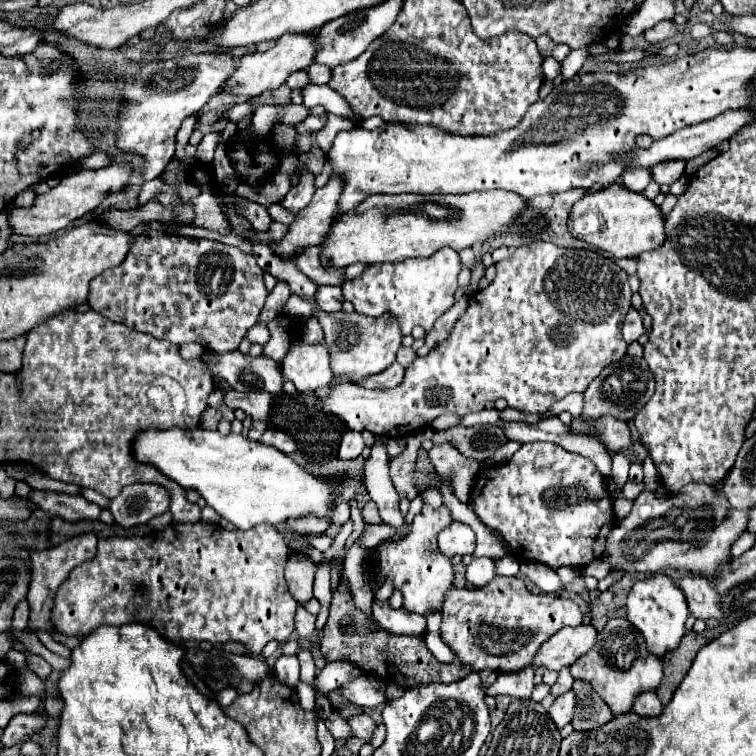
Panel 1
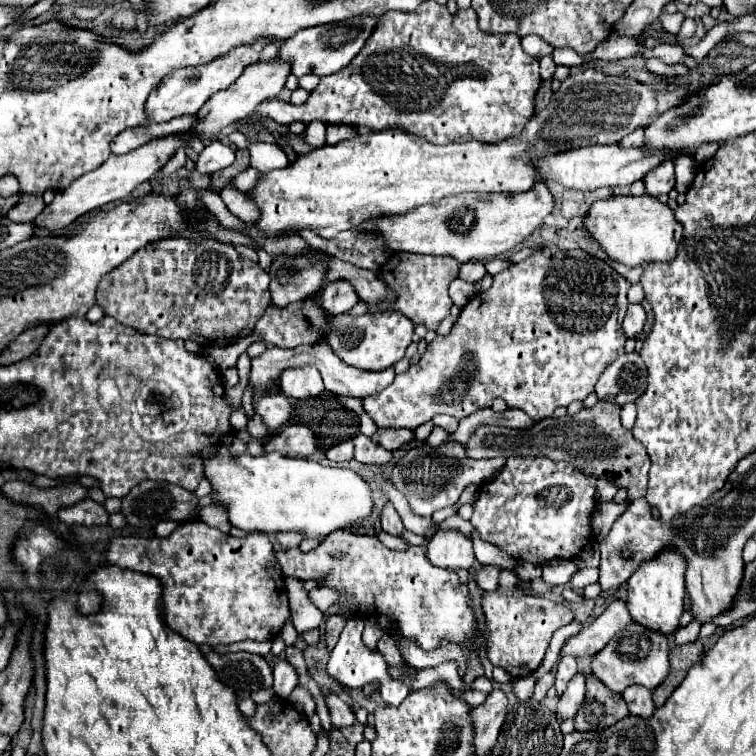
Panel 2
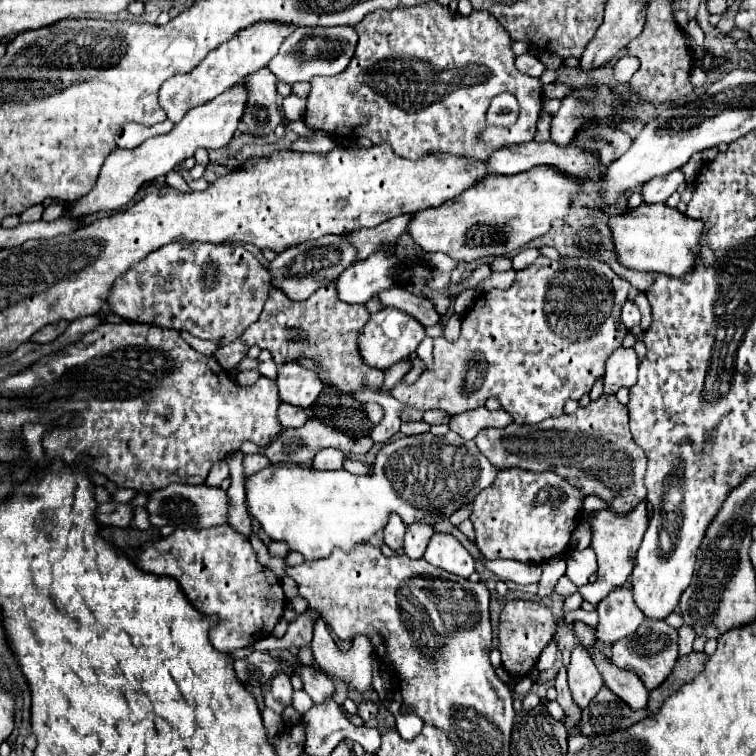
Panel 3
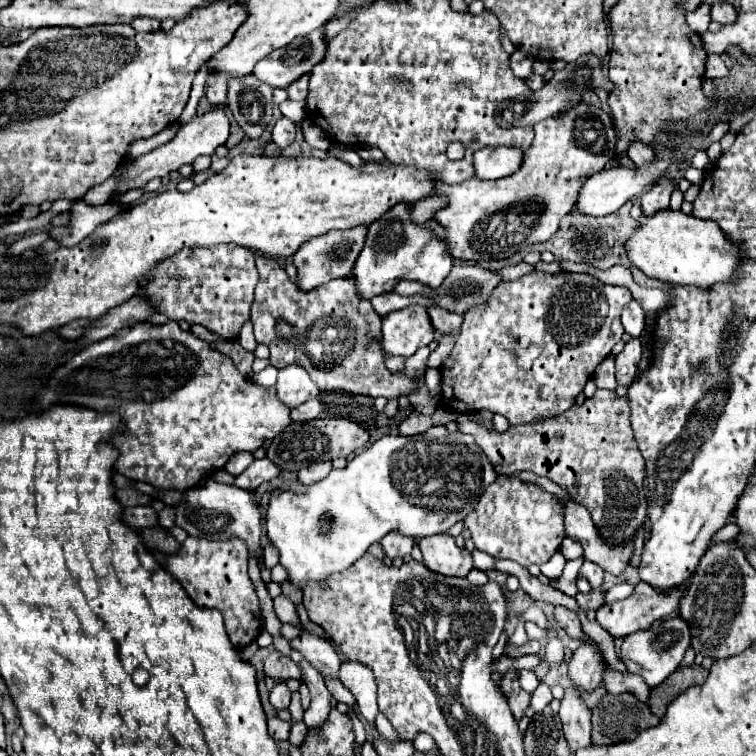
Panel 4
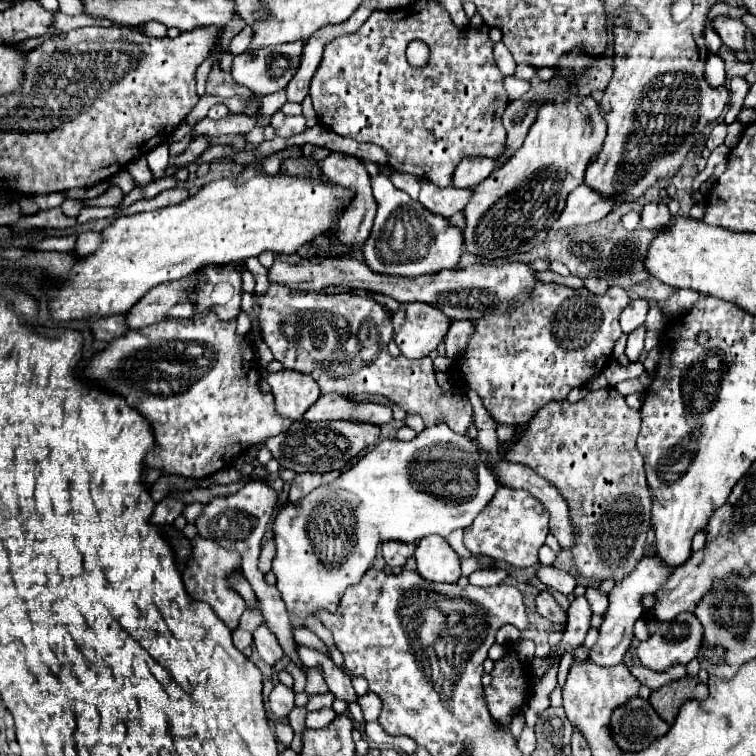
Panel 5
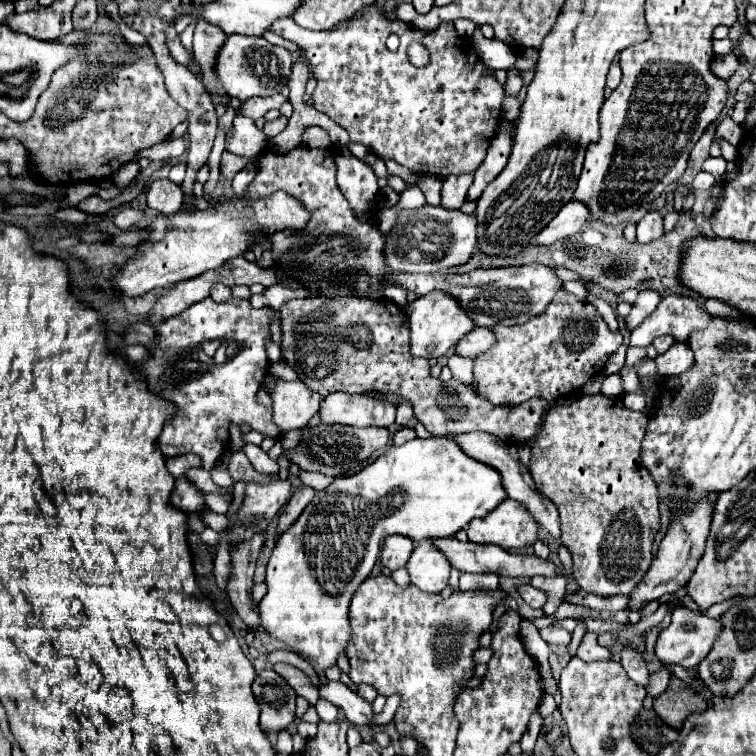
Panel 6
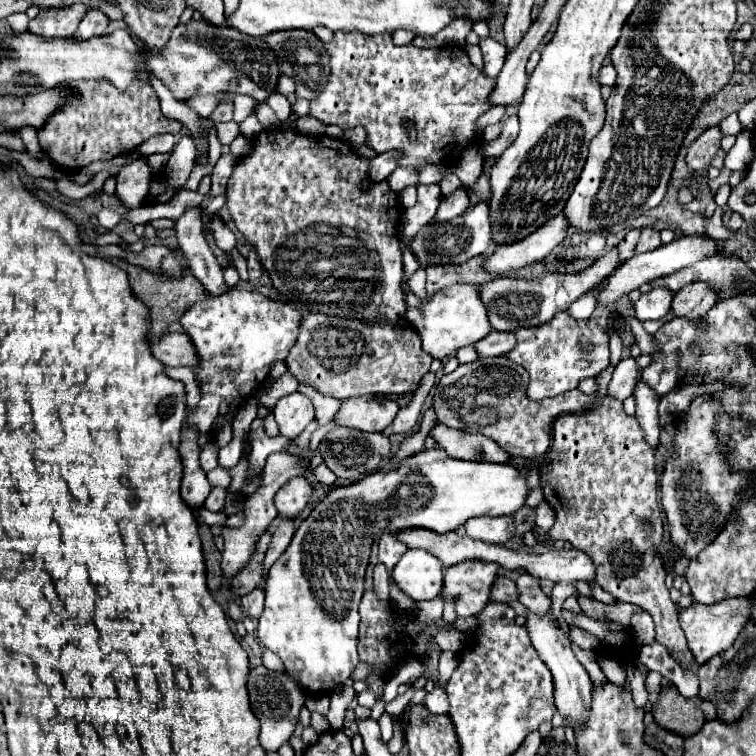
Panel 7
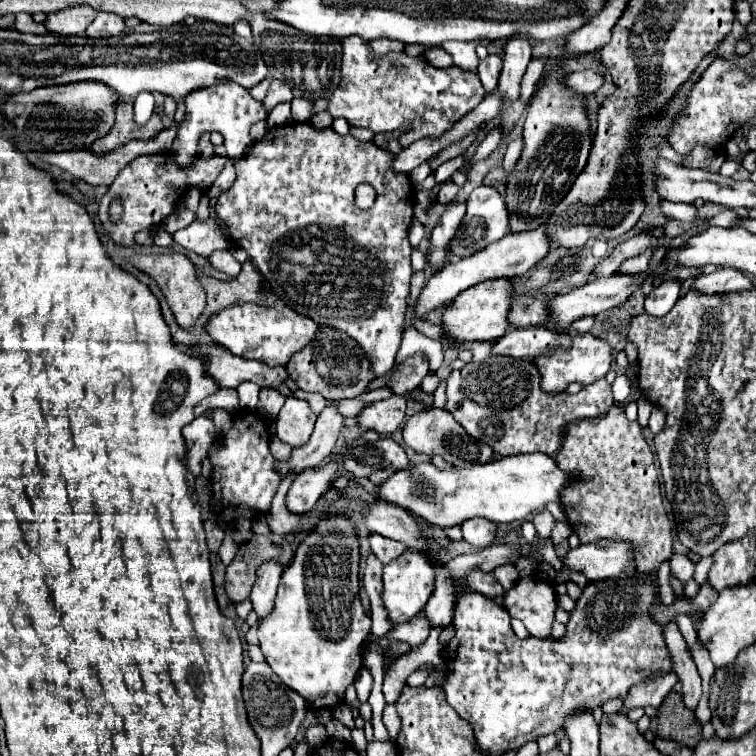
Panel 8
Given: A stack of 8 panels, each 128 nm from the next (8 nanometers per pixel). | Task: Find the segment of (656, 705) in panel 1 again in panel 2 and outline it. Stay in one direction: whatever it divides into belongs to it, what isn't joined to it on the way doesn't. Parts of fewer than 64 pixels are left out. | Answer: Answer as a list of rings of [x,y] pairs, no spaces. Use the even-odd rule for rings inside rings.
[[[630,686],[624,690],[622,694],[624,702],[628,704],[630,714],[634,716],[642,716],[642,718],[650,718],[656,710],[654,702],[652,702],[652,692],[648,688],[642,686]]]

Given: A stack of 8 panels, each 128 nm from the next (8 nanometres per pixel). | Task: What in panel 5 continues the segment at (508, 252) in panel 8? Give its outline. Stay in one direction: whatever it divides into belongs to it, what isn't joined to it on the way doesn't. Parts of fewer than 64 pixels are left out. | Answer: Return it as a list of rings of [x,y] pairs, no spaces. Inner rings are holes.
[[[582,184],[570,192],[566,208],[556,222],[556,228],[598,222],[606,218],[612,212],[612,208],[614,208],[612,200],[606,200],[600,192],[594,192],[594,188]]]

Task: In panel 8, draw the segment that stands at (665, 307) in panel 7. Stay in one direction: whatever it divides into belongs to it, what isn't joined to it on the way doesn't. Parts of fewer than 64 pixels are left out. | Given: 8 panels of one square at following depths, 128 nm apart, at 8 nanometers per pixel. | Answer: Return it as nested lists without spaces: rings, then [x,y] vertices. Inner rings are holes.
[[[666,280],[658,288],[654,288],[644,300],[644,312],[650,316],[666,316],[676,304],[680,294],[678,280]]]

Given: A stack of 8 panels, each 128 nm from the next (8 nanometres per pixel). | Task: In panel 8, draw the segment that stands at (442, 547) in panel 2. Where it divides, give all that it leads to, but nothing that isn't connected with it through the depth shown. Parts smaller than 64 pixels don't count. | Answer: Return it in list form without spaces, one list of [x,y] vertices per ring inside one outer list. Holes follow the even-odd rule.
[[[406,550],[398,560],[392,560],[384,566],[384,604],[390,612],[390,620],[398,626],[402,622],[408,622],[412,616],[416,616],[430,598],[430,592],[434,592],[434,564],[426,554],[410,552]]]

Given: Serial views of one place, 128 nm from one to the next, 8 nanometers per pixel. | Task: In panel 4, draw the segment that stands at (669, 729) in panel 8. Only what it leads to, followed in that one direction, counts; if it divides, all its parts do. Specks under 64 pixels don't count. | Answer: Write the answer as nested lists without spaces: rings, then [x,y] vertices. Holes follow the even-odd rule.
[[[692,664],[692,666],[680,666],[676,672],[672,672],[660,686],[652,688],[652,694],[648,698],[650,710],[662,718],[666,714],[666,702],[672,700],[674,696],[678,696],[682,690],[694,686],[694,684],[704,684],[704,680],[708,678],[708,670],[700,664]]]

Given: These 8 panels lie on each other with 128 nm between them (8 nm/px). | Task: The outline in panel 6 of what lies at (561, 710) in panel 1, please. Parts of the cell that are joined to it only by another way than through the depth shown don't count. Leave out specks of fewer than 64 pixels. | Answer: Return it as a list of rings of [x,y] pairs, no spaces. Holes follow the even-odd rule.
[[[704,500],[704,502],[698,502],[696,508],[688,516],[686,514],[682,516],[680,512],[672,514],[670,528],[668,528],[666,536],[662,538],[658,552],[656,552],[650,568],[646,570],[646,576],[642,578],[642,584],[638,584],[638,588],[634,588],[634,592],[630,592],[630,596],[628,596],[630,610],[636,612],[644,604],[658,600],[660,596],[676,592],[678,588],[682,588],[690,580],[690,576],[694,574],[694,568],[704,552],[704,544],[706,544],[706,538],[710,532],[710,522],[712,522],[712,508],[714,508],[712,502]]]

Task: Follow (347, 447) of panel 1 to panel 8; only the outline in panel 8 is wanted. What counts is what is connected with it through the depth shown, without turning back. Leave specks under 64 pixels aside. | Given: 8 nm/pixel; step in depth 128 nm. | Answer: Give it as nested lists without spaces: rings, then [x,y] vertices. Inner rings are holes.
[[[266,560],[266,564],[262,564],[262,568],[258,568],[258,578],[254,582],[250,598],[252,598],[254,610],[260,618],[266,616],[272,608],[276,588],[280,582],[280,574],[282,574],[282,566],[278,564],[278,560]]]

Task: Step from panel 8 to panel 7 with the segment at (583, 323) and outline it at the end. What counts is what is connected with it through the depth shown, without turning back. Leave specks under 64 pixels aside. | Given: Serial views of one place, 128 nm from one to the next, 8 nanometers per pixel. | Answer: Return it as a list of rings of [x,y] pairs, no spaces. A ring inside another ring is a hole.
[[[586,292],[582,296],[578,296],[578,300],[574,300],[574,304],[570,304],[568,312],[578,318],[578,320],[584,320],[584,318],[590,318],[592,312],[594,312],[594,306],[596,306],[596,300],[594,300],[594,292]]]

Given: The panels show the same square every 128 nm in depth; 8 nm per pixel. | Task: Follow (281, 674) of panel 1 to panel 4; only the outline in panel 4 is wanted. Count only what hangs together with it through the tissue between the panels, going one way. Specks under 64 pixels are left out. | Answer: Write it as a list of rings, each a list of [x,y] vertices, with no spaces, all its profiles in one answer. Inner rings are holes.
[[[278,682],[272,690],[270,690],[270,702],[276,710],[282,710],[282,708],[288,708],[290,704],[290,690],[284,682]]]

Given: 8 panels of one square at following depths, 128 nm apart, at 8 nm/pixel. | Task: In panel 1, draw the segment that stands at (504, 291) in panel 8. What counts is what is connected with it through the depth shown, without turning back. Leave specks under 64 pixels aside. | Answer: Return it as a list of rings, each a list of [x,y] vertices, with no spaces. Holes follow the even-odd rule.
[[[282,260],[282,282],[288,282],[290,290],[298,296],[310,298],[316,292],[316,284],[308,276],[304,276],[292,262],[286,260]],[[316,312],[316,318],[320,320],[326,334],[326,344],[330,346],[330,368],[334,376],[346,378],[348,382],[360,382],[366,376],[380,374],[396,360],[396,350],[402,344],[402,334],[394,316],[370,318],[358,312],[352,314]]]

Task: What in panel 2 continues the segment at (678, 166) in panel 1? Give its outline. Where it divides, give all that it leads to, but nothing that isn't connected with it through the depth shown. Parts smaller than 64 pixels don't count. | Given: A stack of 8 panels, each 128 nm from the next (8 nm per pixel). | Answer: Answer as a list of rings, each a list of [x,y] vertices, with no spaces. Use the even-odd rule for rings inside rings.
[[[668,160],[666,164],[660,164],[658,168],[650,170],[644,178],[646,184],[646,192],[650,196],[658,196],[658,194],[668,194],[674,188],[674,162]]]

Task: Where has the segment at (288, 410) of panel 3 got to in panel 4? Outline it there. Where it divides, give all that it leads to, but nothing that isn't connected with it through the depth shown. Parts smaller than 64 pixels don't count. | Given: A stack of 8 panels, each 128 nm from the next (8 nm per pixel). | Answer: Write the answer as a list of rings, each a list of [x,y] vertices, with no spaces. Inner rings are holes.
[[[314,398],[298,408],[292,408],[290,418],[292,418],[292,422],[308,422],[308,420],[318,418],[320,412],[324,412],[324,406],[322,406],[322,402],[318,402],[318,398]]]

